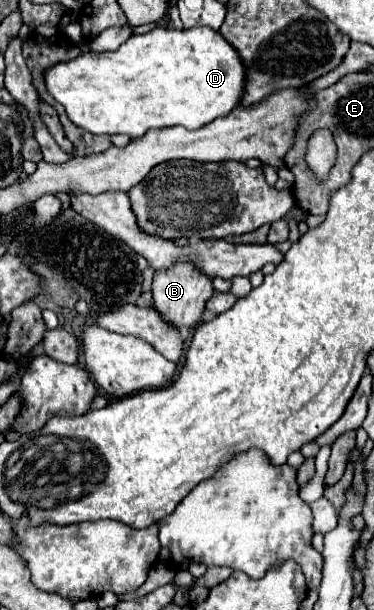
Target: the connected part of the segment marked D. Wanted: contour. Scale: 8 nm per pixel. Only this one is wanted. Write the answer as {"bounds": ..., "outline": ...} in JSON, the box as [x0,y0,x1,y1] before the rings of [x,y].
{"bounds":[44,27,244,139],"outline":[[[154,27],[152,31],[144,33],[144,35],[132,35],[124,45],[120,45],[116,51],[88,51],[78,55],[76,59],[70,61],[62,61],[56,63],[52,67],[48,67],[44,71],[44,83],[48,93],[64,105],[70,121],[94,135],[128,135],[130,139],[142,137],[148,129],[164,129],[164,127],[174,127],[174,125],[182,125],[186,129],[200,129],[204,125],[208,125],[210,121],[214,121],[216,117],[224,117],[228,115],[234,107],[240,105],[240,93],[244,93],[244,65],[240,65],[240,59],[236,57],[236,51],[232,49],[232,45],[228,45],[228,41],[224,41],[224,37],[220,37],[218,31],[208,29],[208,27],[192,27],[192,29],[184,29],[184,31],[176,31],[172,27]]]}

